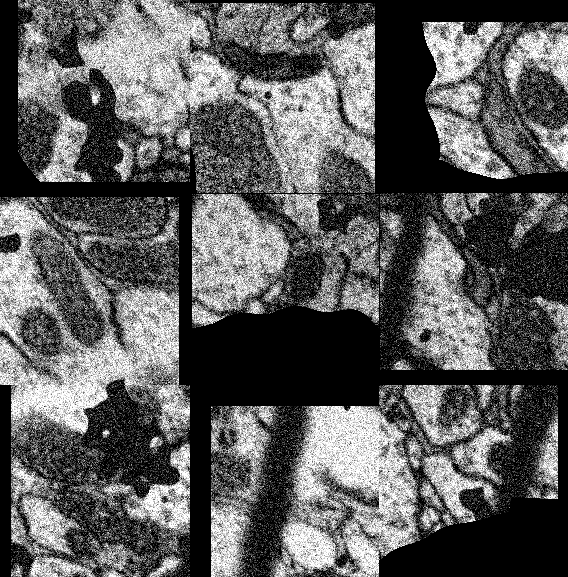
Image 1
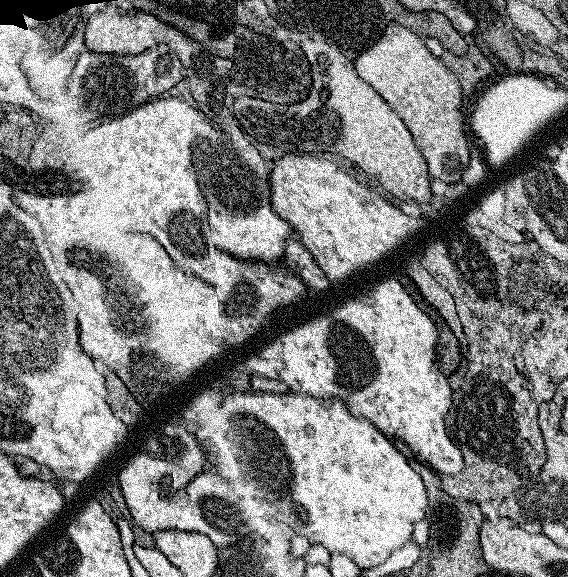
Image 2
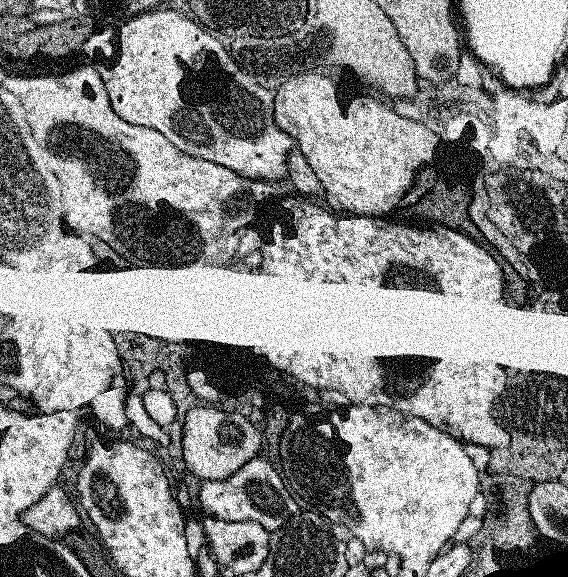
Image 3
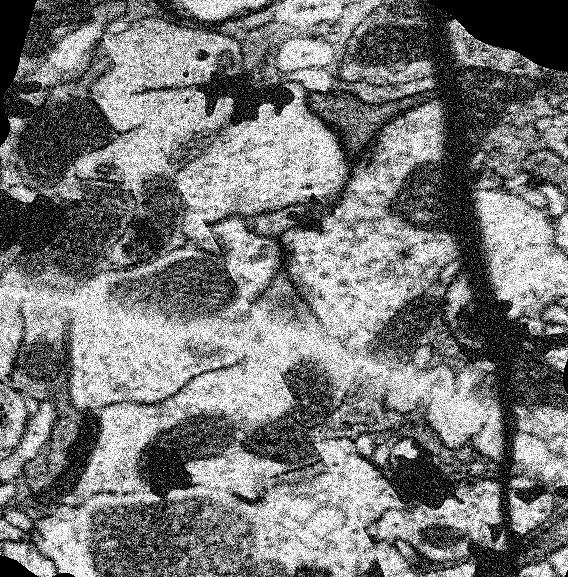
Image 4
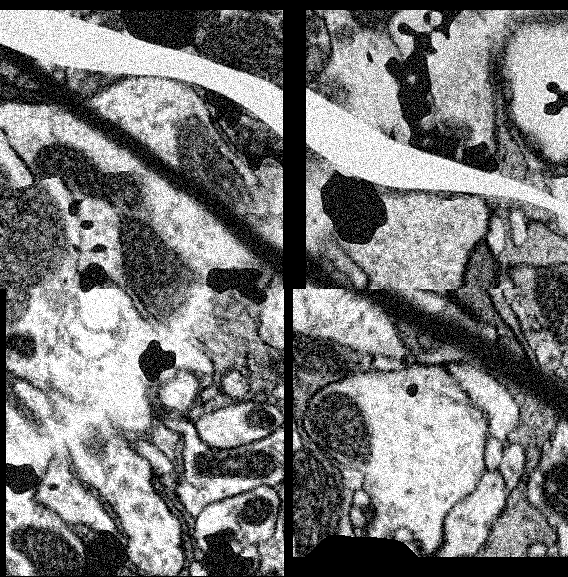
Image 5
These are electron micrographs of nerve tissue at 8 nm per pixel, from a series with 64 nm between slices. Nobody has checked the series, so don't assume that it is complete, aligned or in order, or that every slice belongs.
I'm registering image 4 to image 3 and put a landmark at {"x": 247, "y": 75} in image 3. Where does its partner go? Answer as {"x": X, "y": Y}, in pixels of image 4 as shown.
{"x": 151, "y": 263}

